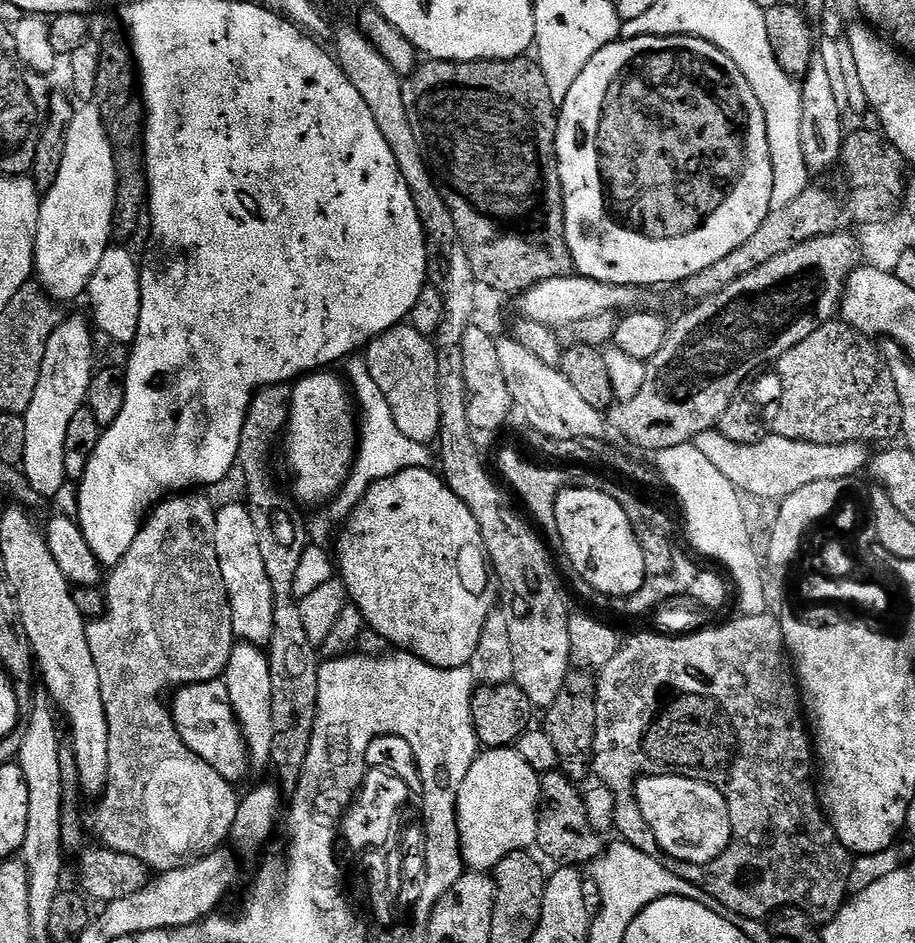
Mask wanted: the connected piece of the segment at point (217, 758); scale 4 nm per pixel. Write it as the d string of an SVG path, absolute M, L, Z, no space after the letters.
M223 679L211 680L206 684L189 684L187 688L179 689L171 697L170 711L186 746L190 746L202 762L214 766L214 770L218 770L218 774L222 774L229 784L240 786L250 773L248 747L244 741L244 730L230 706L230 694Z

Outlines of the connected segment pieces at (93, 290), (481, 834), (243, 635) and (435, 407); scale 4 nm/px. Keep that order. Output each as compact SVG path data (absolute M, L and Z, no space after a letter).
M110 246L94 270L94 278L88 283L86 300L92 303L91 319L95 327L105 332L116 344L131 346L138 334L138 318L142 318L142 286L140 285L141 265L124 248Z
M515 747L481 751L456 796L456 825L465 865L473 872L488 874L513 852L531 849L540 834L541 817L541 774Z
M243 503L228 504L216 514L216 549L222 566L222 578L226 582L228 601L232 607L232 625L237 641L257 646L267 646L274 634L274 594L270 588L270 578L266 578L266 565L258 547L258 530L254 530L254 518L250 518Z
M405 322L386 330L367 345L366 359L374 382L378 382L378 390L382 390L386 402L390 402L390 414L394 414L398 430L402 430L410 442L435 445L442 426L442 402L438 398L440 371L435 343Z

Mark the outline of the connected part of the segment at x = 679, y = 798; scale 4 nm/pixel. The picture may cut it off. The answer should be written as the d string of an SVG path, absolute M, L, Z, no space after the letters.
M645 776L634 786L634 799L661 851L677 863L704 868L729 851L733 839L729 806L716 788L681 776Z

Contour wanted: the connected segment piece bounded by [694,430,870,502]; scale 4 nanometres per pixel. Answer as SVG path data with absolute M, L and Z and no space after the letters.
M720 430L703 432L694 443L745 497L757 496L760 500L775 502L783 502L811 484L859 477L860 471L863 468L865 471L870 464L869 449L863 444L811 444L779 434L765 435L759 444L746 444L723 436Z

